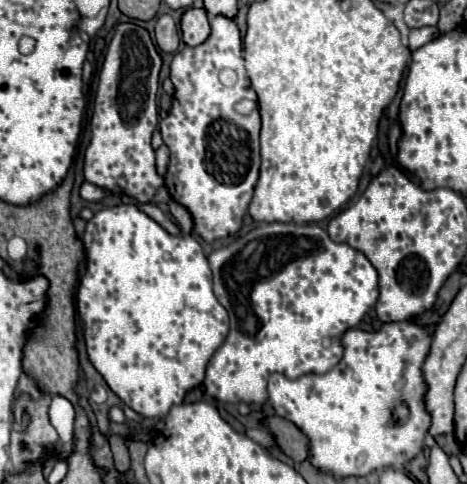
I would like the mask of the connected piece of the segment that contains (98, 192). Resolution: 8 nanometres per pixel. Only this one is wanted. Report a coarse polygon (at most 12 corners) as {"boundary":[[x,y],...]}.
{"boundary":[[83,183],[79,195],[85,201],[99,201],[105,191],[93,183]]}

